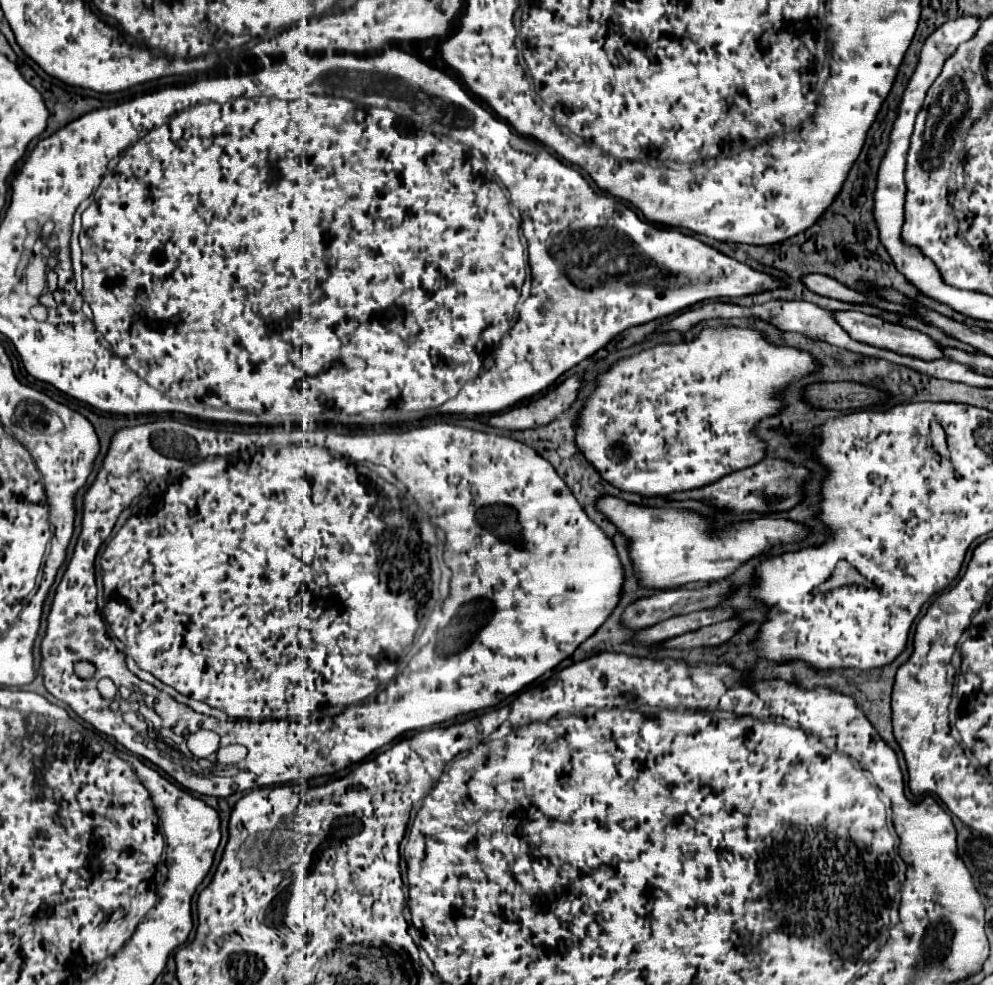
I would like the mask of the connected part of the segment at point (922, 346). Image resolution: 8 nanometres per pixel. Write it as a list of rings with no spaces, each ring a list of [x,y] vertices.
[[[835,310],[833,312],[837,324],[857,342],[865,342],[877,348],[885,348],[885,350],[893,350],[897,354],[907,354],[907,356],[915,356],[915,358],[923,358],[923,360],[933,360],[933,358],[943,358],[943,352],[939,348],[937,342],[933,342],[927,334],[901,326],[901,324],[893,324],[887,320],[881,320],[879,316],[869,316],[857,310]]]

